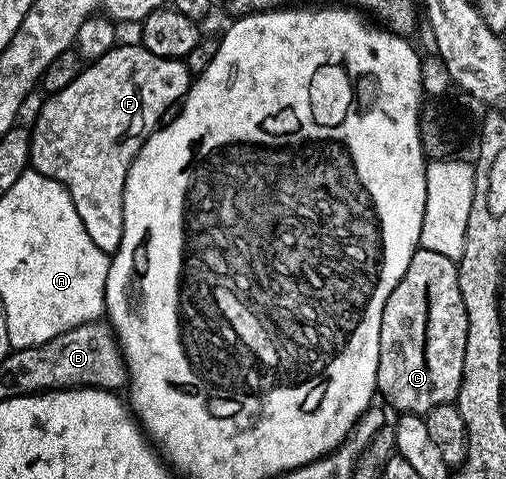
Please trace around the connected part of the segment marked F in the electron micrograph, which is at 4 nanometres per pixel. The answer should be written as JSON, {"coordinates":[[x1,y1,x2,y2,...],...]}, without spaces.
{"coordinates":[[123,43,115,44,114,48,109,49,103,57,89,62,89,64,79,71,76,75,76,79,72,79,72,83,68,83,68,87,49,94,49,96,45,98,46,102,43,103,42,110,38,113,38,118,35,119,34,125,32,124,32,128,30,129,29,168,35,169,40,175,44,175,48,179,52,179,66,188,68,195,72,199,72,203,76,207,76,211,80,215,80,219,84,223,84,227,88,231,88,235,92,235,96,247,100,247,100,251,111,255,120,247,120,239,124,235,124,183,128,179,128,171,132,167,132,163,136,159,136,155,140,151,142,144,150,138,150,134,153,133,155,129,159,128,163,118,185,98,192,84,192,76,189,70,186,69,185,60,177,57,152,55,152,51,148,51,141,43,134,43,134,45,122,44]]}

